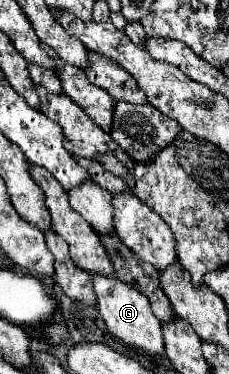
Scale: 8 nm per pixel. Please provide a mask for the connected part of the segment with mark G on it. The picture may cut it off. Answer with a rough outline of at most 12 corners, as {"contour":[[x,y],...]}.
{"contour":[[93,275],[107,329],[145,355],[163,355],[149,299],[117,277]]}

